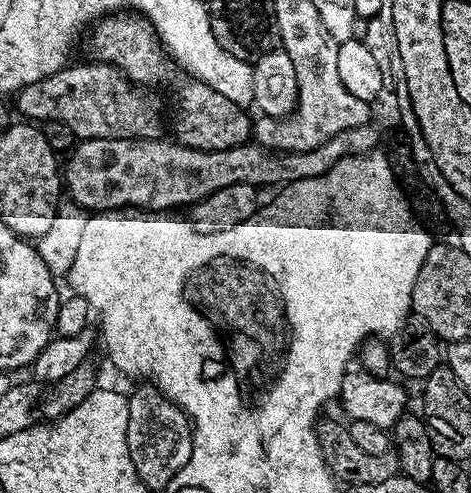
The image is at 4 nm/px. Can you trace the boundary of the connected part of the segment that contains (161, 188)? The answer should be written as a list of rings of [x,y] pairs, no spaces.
[[[373,124],[351,128],[331,136],[319,148],[307,152],[279,154],[276,150],[265,150],[256,144],[246,144],[227,148],[226,150],[196,150],[181,146],[175,140],[158,140],[156,138],[86,138],[78,141],[68,155],[69,163],[63,166],[63,186],[68,197],[77,206],[89,212],[107,210],[124,211],[125,206],[134,206],[137,212],[173,212],[176,206],[192,207],[209,198],[215,192],[231,184],[251,184],[258,188],[264,186],[280,187],[282,184],[295,184],[304,178],[319,178],[331,168],[331,164],[341,161],[346,154],[367,154],[374,149],[377,142],[377,130]]]

